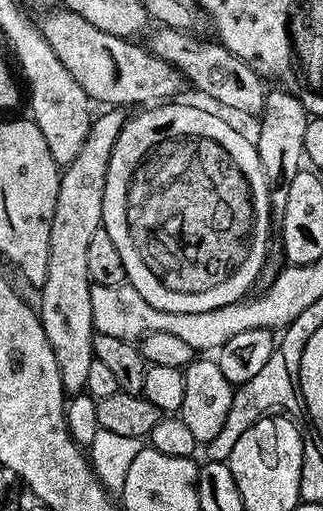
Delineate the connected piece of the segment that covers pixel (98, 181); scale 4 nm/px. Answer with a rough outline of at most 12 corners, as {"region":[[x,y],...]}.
{"region":[[91,119],[61,169],[40,319],[63,393],[95,360],[88,241],[128,119]]}

